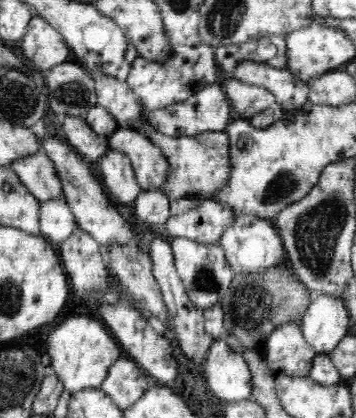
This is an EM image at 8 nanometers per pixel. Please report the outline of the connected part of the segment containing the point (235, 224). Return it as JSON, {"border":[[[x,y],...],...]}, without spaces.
{"border":[[[237,214],[232,223],[220,234],[217,243],[220,244],[229,266],[236,274],[253,274],[261,272],[262,269],[287,265],[279,232],[270,220],[249,214]]]}

